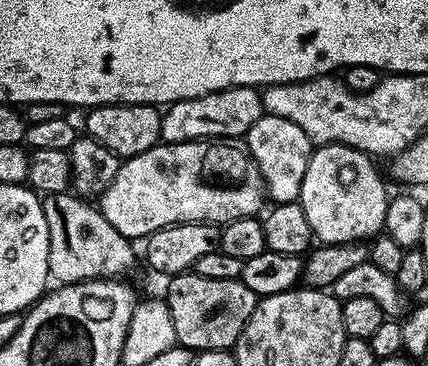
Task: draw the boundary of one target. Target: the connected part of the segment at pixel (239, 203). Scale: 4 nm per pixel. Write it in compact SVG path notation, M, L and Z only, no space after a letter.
M228 138L191 140L177 144L161 142L142 154L127 157L121 163L114 182L110 182L108 189L98 198L101 214L106 222L110 222L110 226L114 226L114 230L118 230L118 234L127 236L133 242L175 224L223 226L238 218L259 217L266 201L264 179L247 147L240 145L239 148L236 144L239 143Z

